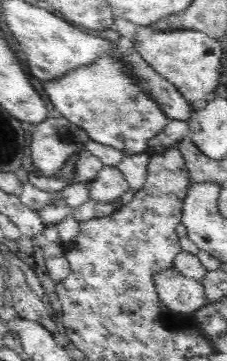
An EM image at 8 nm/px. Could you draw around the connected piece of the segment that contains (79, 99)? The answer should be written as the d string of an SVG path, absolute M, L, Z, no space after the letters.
M102 57L93 65L79 66L66 73L61 80L41 83L62 117L86 131L94 142L113 146L124 155L149 152L150 140L160 134L169 121L155 101L135 84L134 77L126 76L118 57Z

